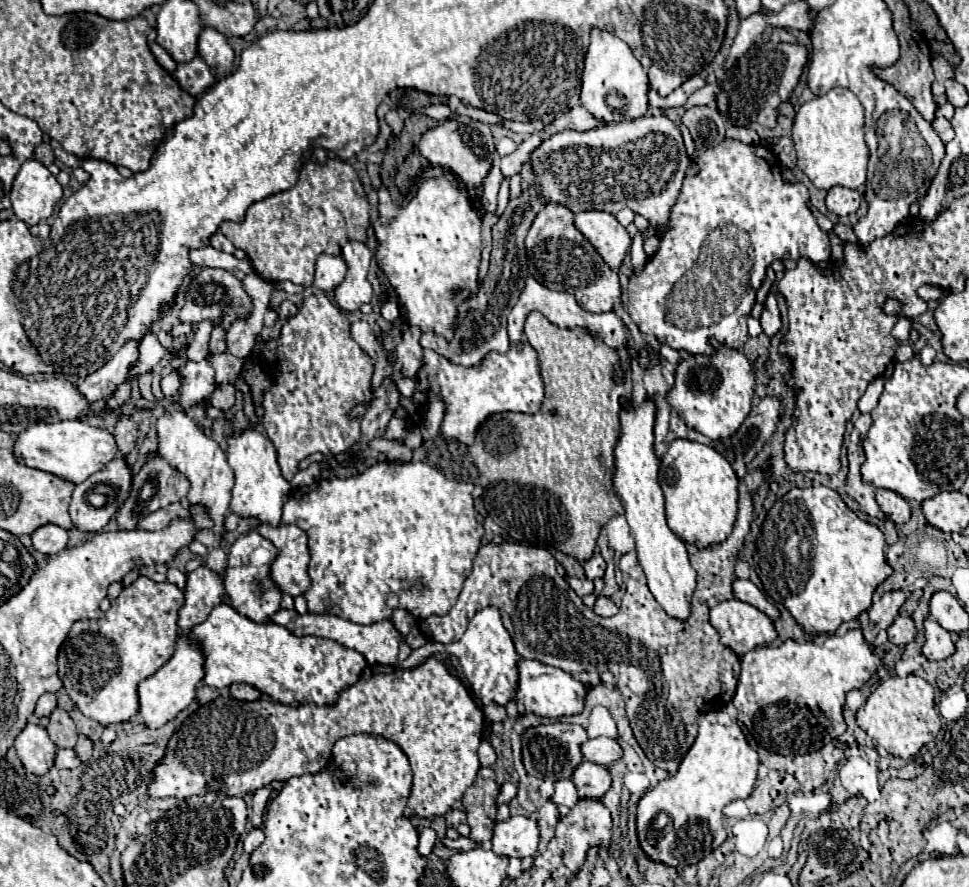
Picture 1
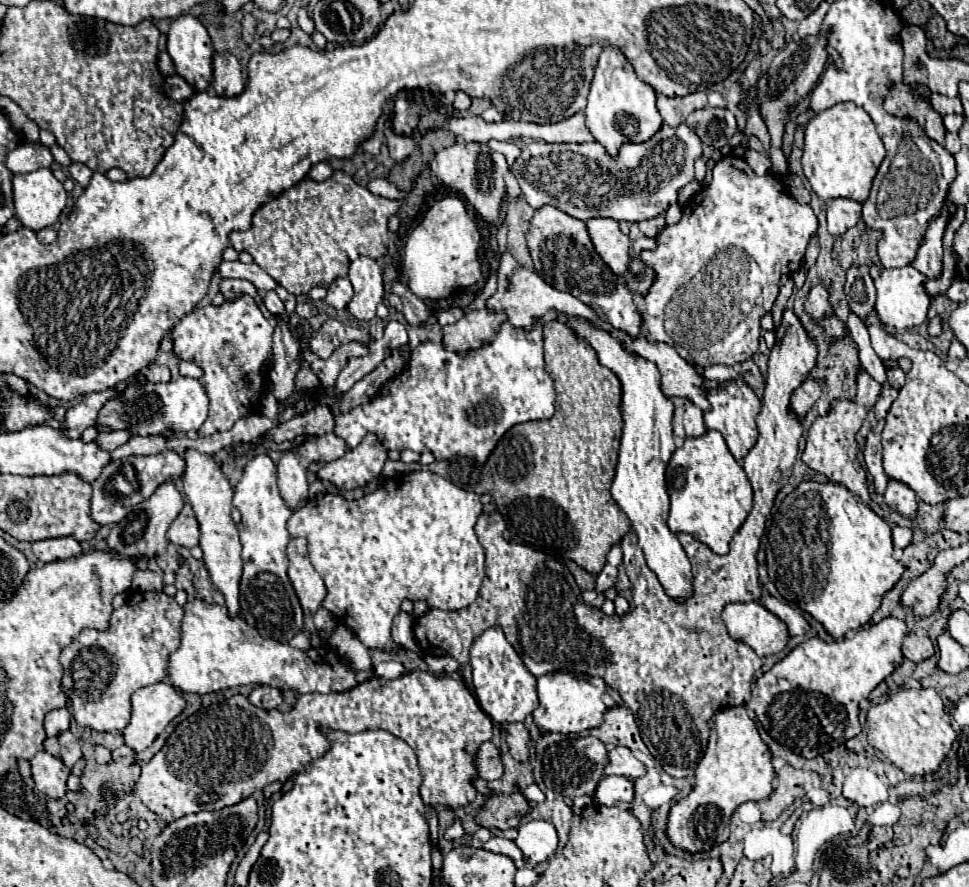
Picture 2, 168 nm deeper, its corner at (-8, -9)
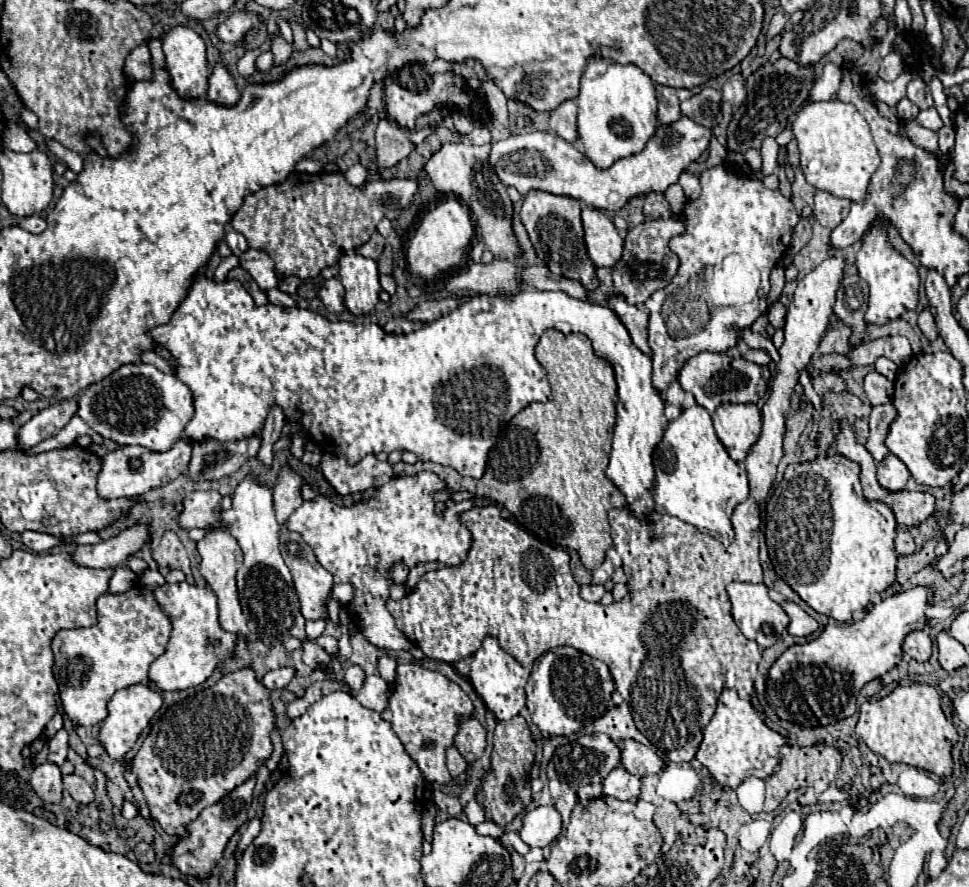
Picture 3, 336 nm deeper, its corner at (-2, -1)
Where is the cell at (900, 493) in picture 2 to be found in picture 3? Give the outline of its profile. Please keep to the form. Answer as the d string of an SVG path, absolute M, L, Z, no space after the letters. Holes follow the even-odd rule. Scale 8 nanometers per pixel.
M888 454L882 462L878 462L876 476L878 476L878 482L886 490L898 492L898 490L904 490L906 488L906 482L910 478L910 472L904 466L904 462L900 462L900 458L896 458L894 454Z

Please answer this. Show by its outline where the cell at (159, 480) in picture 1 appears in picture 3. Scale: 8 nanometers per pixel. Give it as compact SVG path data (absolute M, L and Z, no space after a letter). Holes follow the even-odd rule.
M136 524L130 530L124 530L122 534L104 540L94 546L76 546L72 552L72 562L76 566L88 566L88 568L116 568L126 562L130 554L142 548L142 544L148 540L148 526Z

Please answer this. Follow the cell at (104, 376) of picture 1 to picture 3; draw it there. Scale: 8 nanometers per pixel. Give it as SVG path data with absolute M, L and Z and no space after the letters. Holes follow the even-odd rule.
M64 400L64 402L56 402L44 410L40 410L36 416L32 416L26 424L20 426L18 430L18 448L20 450L28 450L32 446L36 446L38 442L56 436L66 424L68 420L74 416L76 412L76 402L74 400Z

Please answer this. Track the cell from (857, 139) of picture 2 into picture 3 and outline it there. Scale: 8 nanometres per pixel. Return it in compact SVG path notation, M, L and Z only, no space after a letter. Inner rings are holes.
M806 102L792 120L792 132L798 140L802 172L810 186L830 192L836 198L862 202L870 176L880 164L870 126L864 116L846 102Z

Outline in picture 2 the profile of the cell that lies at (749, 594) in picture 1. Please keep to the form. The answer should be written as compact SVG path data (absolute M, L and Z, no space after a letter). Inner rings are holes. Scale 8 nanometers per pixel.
M762 596L758 602L760 602L762 606L766 606L766 610L770 610L772 614L776 614L776 616L788 626L790 636L806 634L806 632L810 630L808 622L804 620L804 616L802 616L802 612L800 612L798 608L792 608L792 606L788 606L788 604L782 604L782 602L778 602L776 598L772 598L772 596Z

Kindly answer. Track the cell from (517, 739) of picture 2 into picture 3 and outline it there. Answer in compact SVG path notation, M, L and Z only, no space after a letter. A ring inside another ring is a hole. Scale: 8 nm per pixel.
M514 716L508 722L496 724L490 770L482 778L482 786L476 792L476 802L484 808L486 820L506 826L518 814L522 814L526 810L526 806L532 802L530 768L534 764L534 754L536 754L536 742L522 716Z

